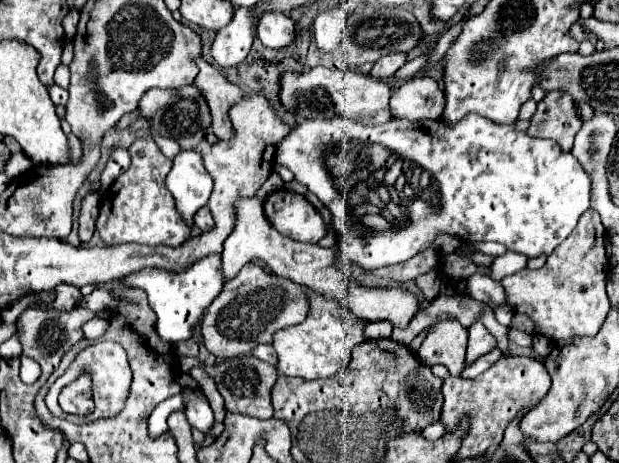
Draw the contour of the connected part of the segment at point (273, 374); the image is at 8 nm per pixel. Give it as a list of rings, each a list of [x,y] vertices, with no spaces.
[[[238,356],[208,368],[210,376],[216,380],[218,392],[224,396],[226,408],[230,412],[240,412],[254,418],[272,418],[272,404],[270,404],[270,390],[278,378],[278,370],[258,358],[252,356]]]

